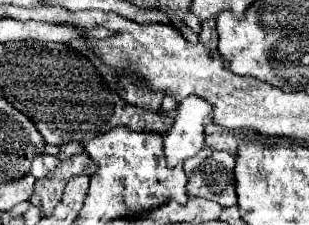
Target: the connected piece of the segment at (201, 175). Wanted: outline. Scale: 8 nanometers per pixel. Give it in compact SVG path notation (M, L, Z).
M216 151L216 165L196 169L190 177L186 191L194 197L204 197L220 203L222 207L236 205L236 157L226 151Z

